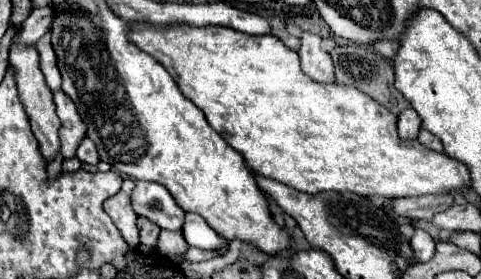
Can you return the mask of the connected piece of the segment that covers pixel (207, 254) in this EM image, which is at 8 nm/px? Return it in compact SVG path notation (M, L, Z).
M189 247L187 253L185 253L187 261L207 261L207 259L213 259L213 257L217 257L215 251L205 251L205 249L197 249L197 247Z

